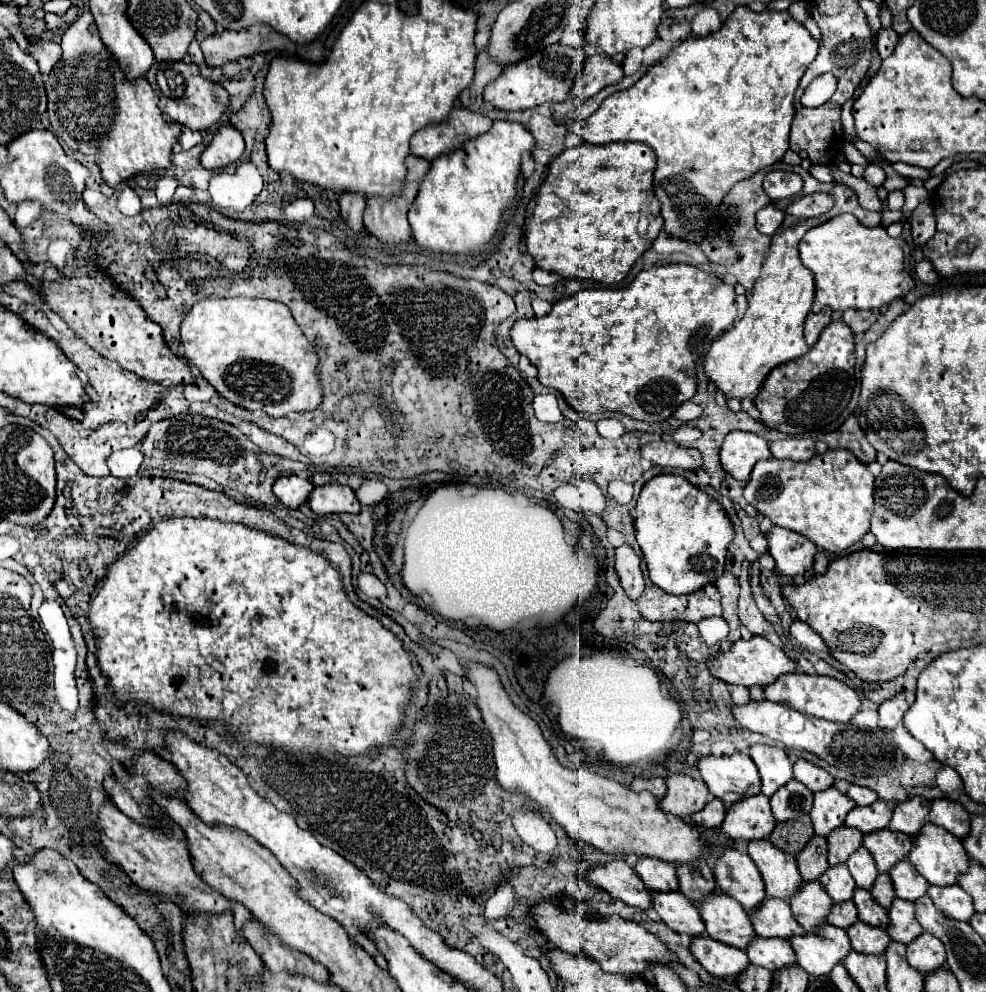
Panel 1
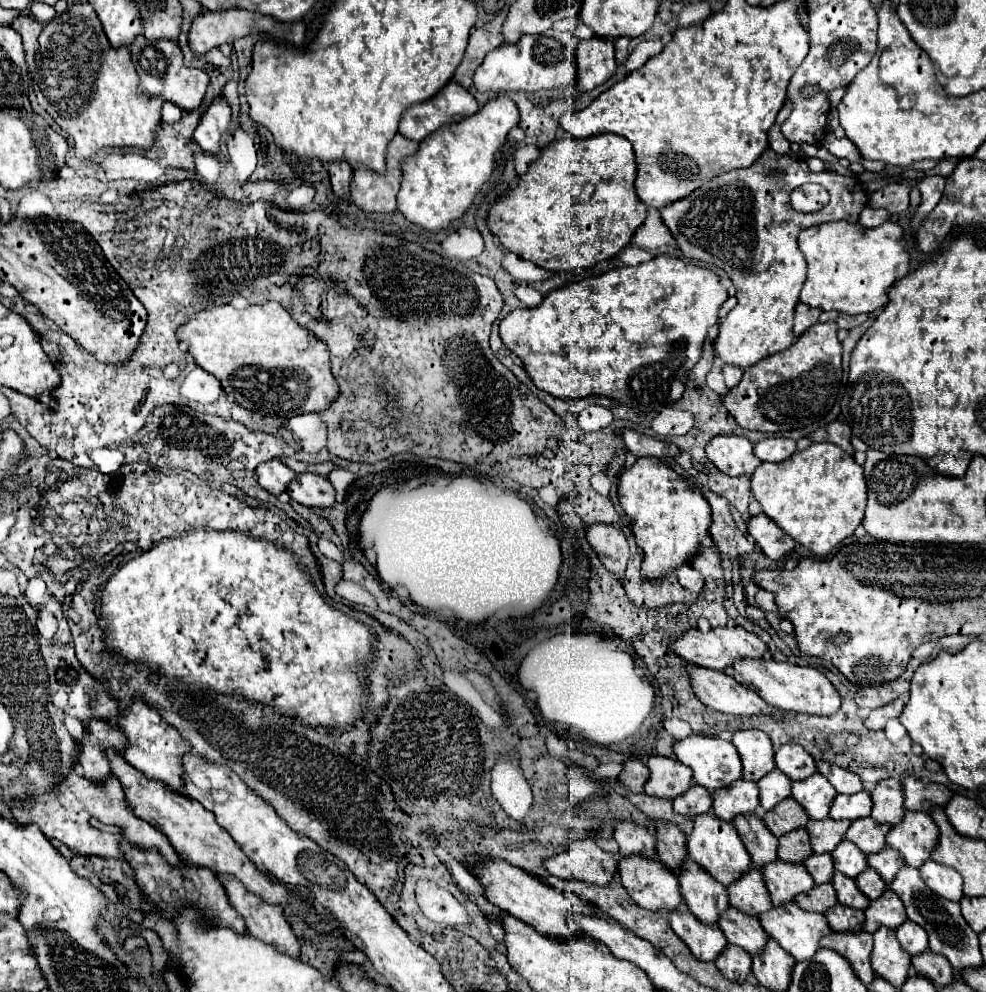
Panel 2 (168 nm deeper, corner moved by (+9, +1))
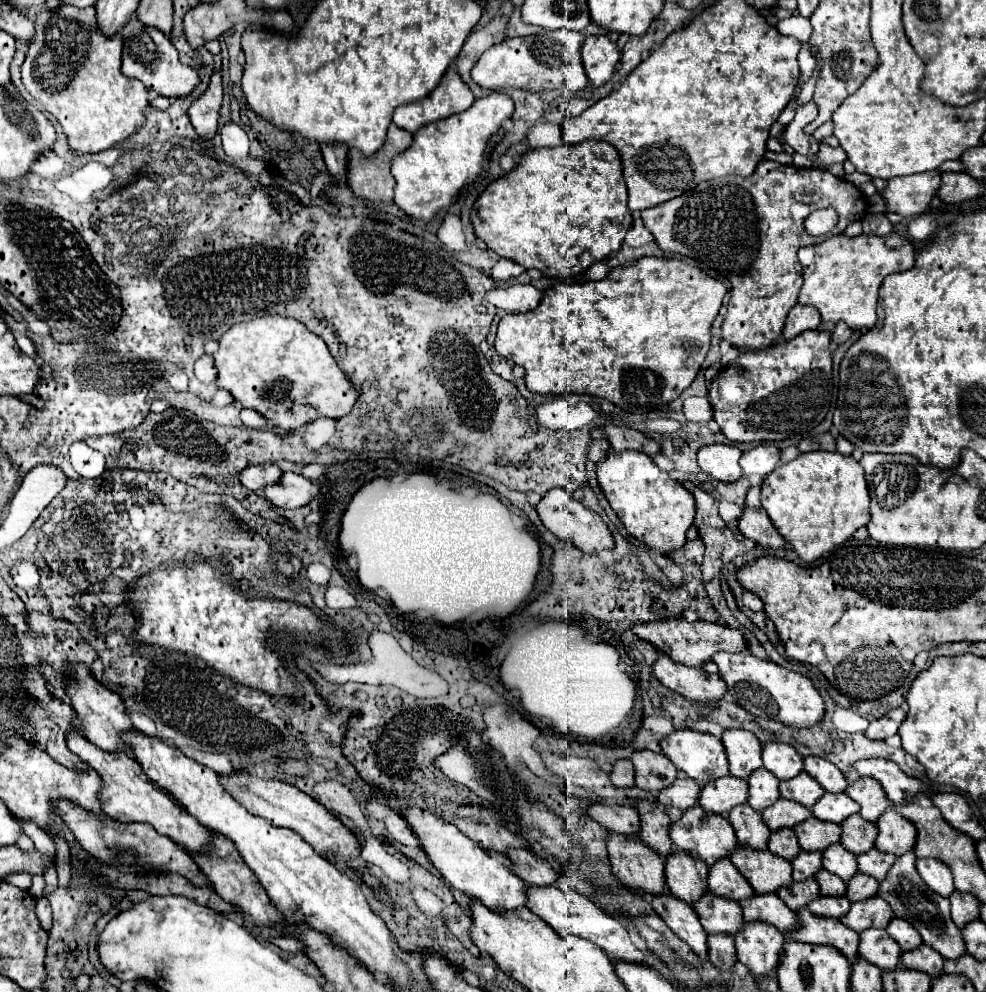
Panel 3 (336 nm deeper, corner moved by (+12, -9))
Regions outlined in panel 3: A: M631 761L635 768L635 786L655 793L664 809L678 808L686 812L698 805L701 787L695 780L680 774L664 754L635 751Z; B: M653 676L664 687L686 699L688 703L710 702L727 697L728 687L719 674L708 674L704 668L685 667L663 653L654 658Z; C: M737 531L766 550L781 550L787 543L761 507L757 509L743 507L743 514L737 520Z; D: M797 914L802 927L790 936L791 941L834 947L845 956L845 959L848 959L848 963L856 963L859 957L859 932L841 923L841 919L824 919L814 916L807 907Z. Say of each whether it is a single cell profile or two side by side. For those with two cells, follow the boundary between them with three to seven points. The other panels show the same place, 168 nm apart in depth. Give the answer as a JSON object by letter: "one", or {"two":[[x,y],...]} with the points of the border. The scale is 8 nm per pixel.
{"A":{"two":[[680,774],[670,786],[655,793]]},"B":"one","C":"one","D":"one"}

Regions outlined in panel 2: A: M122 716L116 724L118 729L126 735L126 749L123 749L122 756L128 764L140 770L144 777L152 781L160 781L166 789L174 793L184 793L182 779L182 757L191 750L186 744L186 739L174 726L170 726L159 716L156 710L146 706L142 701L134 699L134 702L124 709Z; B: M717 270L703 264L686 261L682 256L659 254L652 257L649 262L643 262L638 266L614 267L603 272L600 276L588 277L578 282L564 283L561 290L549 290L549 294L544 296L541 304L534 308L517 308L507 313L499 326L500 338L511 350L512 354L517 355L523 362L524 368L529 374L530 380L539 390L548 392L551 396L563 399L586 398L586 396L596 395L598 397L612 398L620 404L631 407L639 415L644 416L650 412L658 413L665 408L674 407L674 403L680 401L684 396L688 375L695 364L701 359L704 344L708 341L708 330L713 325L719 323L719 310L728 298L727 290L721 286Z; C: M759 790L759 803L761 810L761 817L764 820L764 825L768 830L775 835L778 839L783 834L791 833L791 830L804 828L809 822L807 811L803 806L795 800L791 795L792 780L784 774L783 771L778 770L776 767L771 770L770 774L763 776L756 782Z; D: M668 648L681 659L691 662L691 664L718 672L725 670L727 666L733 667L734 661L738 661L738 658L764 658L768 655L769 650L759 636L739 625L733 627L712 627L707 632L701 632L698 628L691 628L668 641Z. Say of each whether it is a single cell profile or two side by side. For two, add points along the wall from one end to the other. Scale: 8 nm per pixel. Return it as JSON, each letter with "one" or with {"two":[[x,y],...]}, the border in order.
{"A":"one","B":"one","C":{"two":[[791,797],[785,797],[773,807],[761,812]]},"D":"one"}

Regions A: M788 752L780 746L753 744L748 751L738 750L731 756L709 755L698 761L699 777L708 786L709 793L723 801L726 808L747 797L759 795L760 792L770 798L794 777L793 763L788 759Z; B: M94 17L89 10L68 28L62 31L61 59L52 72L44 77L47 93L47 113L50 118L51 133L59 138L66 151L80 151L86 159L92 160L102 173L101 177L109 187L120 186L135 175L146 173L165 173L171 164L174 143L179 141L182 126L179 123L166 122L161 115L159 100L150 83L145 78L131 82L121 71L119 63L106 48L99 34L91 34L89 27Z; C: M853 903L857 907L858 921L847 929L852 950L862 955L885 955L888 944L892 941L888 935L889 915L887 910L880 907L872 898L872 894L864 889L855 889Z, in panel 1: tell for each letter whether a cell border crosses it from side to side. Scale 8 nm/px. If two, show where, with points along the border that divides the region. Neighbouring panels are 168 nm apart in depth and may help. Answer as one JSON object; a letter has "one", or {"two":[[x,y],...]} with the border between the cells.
{"A":{"two":[[748,751],[749,757],[759,774],[761,791]]},"B":"one","C":{"two":[[858,920],[872,926],[879,926],[887,932]]}}

